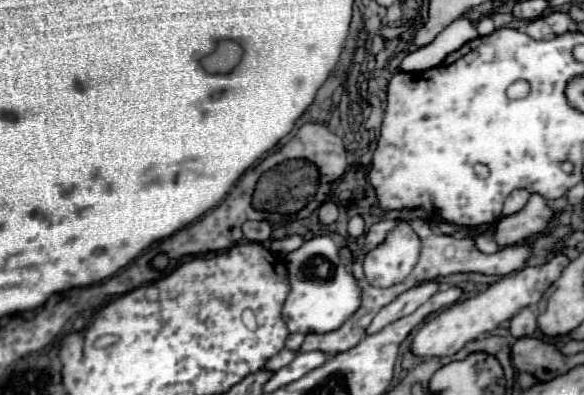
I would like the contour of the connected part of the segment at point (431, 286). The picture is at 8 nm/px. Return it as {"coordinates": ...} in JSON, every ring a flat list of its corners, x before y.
{"coordinates":[[424,281,408,291,404,291,402,295,398,295,392,303,388,303,386,307,382,307,376,315,376,319,370,323,368,333,376,333,380,329,384,329,388,323,410,315,412,311,416,311,424,301,428,301,436,291,440,289,438,281]]}

